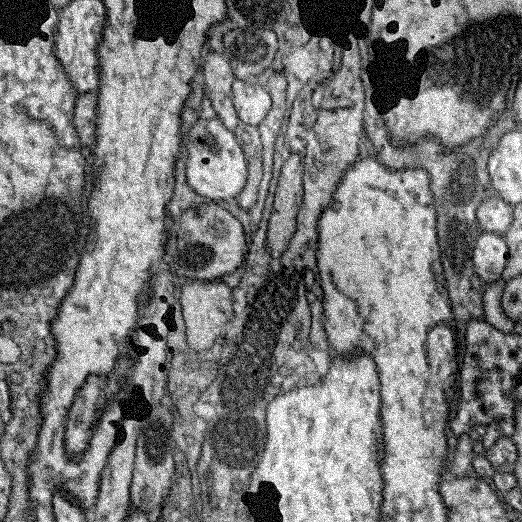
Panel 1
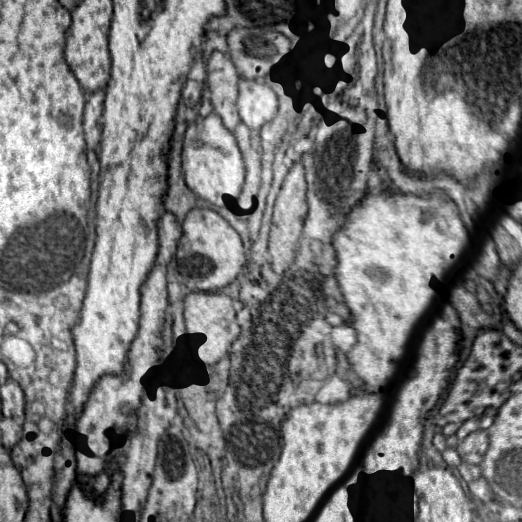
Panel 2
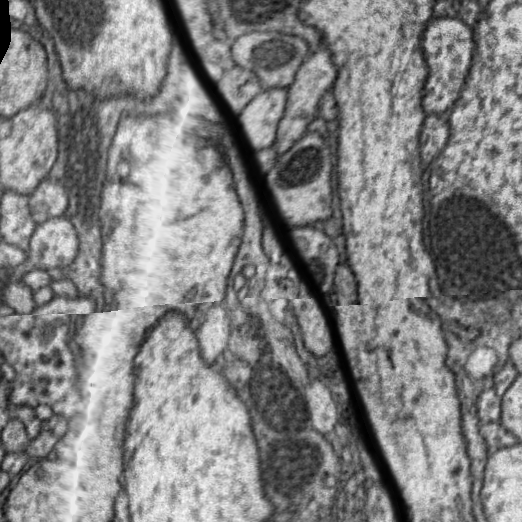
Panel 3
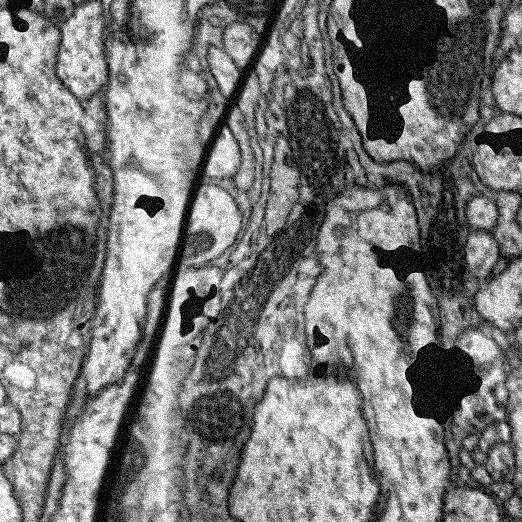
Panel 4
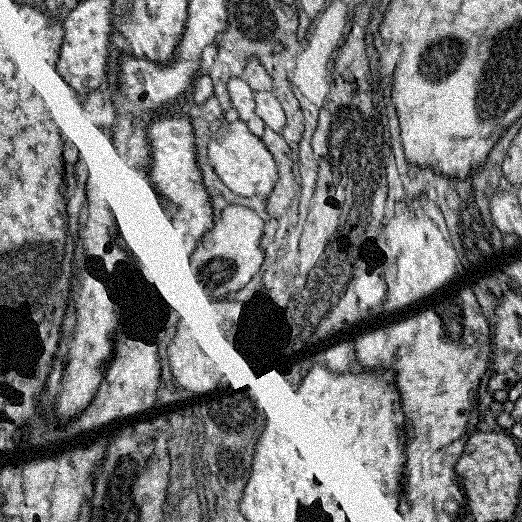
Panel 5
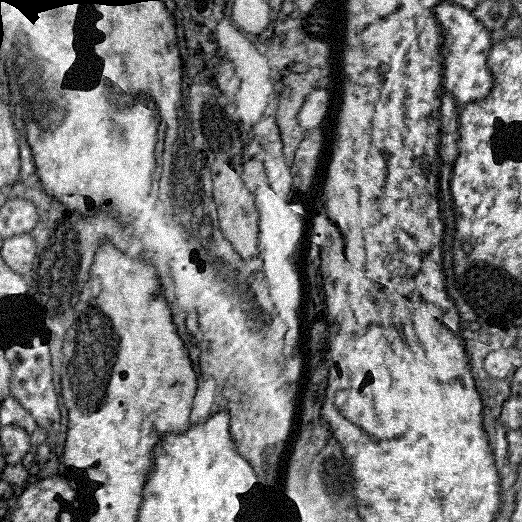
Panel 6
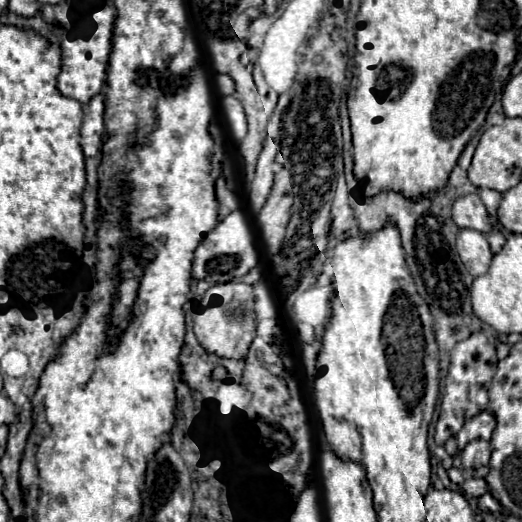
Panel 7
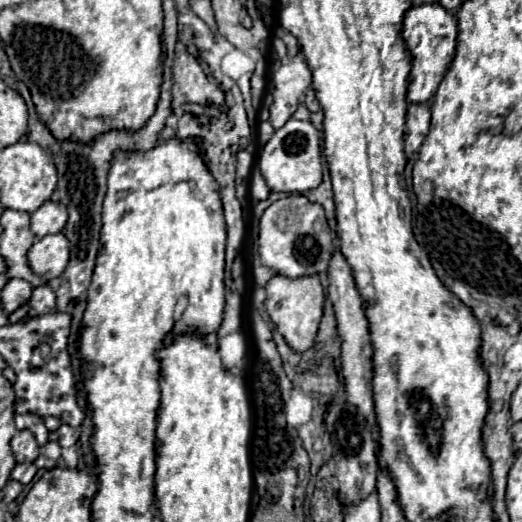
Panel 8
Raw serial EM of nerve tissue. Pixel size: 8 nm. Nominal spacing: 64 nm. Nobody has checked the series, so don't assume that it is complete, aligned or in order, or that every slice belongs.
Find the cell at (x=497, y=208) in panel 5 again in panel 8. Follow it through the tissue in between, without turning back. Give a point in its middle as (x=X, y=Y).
(x=50, y=218)

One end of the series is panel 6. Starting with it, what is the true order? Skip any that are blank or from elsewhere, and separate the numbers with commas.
6, 7, 5, 4, 2, 1, 8, 3

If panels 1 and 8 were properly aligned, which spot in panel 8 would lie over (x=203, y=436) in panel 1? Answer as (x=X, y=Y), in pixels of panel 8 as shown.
(x=300, y=438)

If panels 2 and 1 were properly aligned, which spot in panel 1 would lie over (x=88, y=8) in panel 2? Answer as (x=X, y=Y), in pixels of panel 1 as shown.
(x=76, y=9)

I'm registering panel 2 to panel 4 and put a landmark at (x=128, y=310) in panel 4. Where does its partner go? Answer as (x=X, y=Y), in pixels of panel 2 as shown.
(x=120, y=297)

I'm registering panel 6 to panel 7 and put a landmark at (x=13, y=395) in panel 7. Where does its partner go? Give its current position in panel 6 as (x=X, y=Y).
(x=499, y=397)

